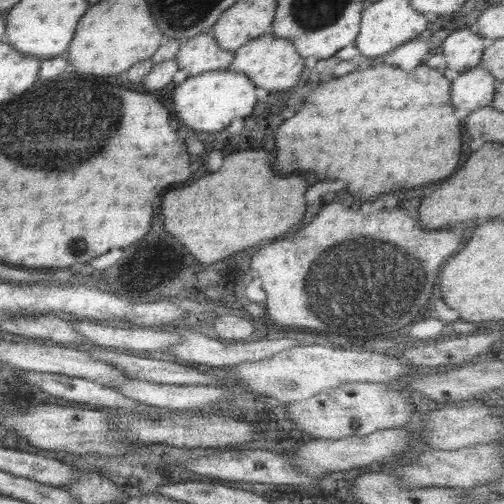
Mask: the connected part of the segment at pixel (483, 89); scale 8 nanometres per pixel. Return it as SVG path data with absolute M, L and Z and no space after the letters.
M479 66L460 73L451 82L452 106L456 106L456 116L462 120L473 110L490 105L497 83L490 72Z

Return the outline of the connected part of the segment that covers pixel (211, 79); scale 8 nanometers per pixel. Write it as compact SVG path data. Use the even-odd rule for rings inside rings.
M228 69L189 76L174 89L174 112L190 128L198 132L220 132L236 118L246 118L258 104L257 86L246 75Z

